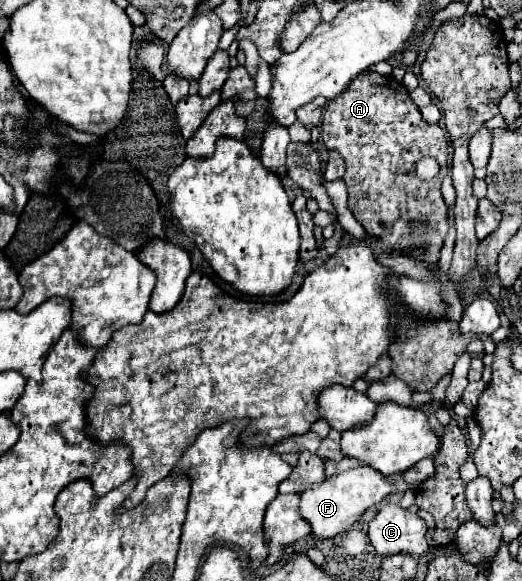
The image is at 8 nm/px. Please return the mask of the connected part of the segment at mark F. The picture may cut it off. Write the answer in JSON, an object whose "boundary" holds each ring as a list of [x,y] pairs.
{"boundary":[[[359,466],[347,472],[341,472],[333,478],[327,478],[321,484],[311,486],[307,492],[301,494],[301,516],[305,522],[309,522],[311,532],[315,538],[335,538],[337,534],[347,532],[359,518],[365,514],[371,506],[379,504],[393,484],[387,482],[387,478],[381,472],[375,472],[371,466]]]}

